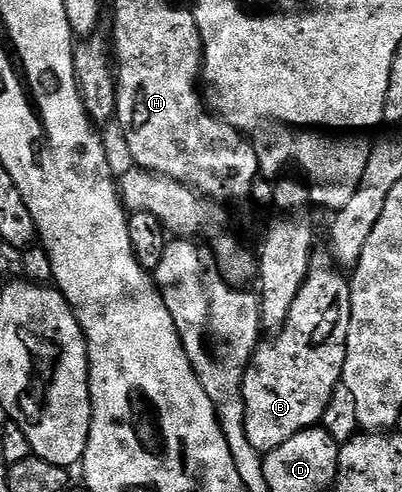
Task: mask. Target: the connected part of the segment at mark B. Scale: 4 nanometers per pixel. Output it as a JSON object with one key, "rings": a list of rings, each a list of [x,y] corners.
{"rings":[[[316,250],[311,256],[311,268],[301,285],[301,291],[293,301],[293,309],[289,309],[285,325],[260,342],[243,371],[245,437],[249,437],[249,445],[253,445],[253,449],[261,453],[271,452],[284,445],[294,434],[322,424],[325,405],[329,405],[333,389],[341,386],[350,316],[351,285],[348,276],[326,250]]]}

